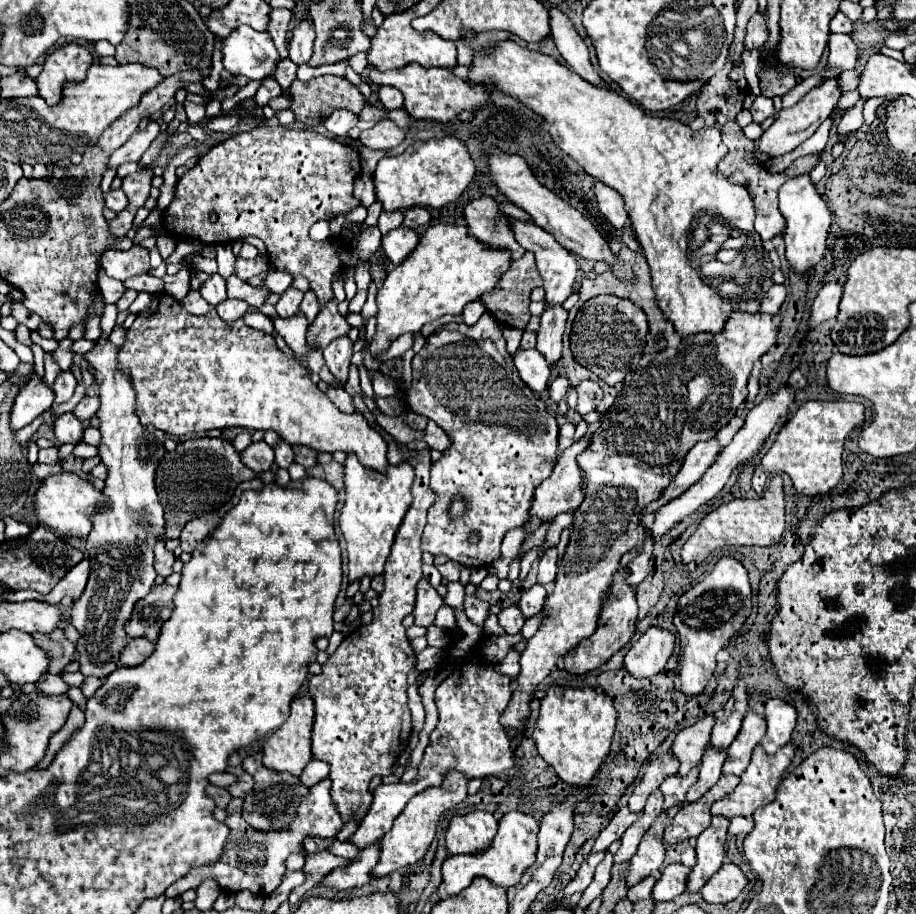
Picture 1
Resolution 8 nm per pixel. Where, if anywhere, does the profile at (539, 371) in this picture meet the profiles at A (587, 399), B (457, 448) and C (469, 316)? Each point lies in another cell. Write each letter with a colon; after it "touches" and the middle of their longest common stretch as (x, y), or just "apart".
A: apart
B: touches (523, 380)
C: apart

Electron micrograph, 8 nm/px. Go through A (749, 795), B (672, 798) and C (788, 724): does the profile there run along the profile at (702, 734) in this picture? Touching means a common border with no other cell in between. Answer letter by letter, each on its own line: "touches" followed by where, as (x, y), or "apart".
A: apart
B: touches (688, 772)
C: apart

